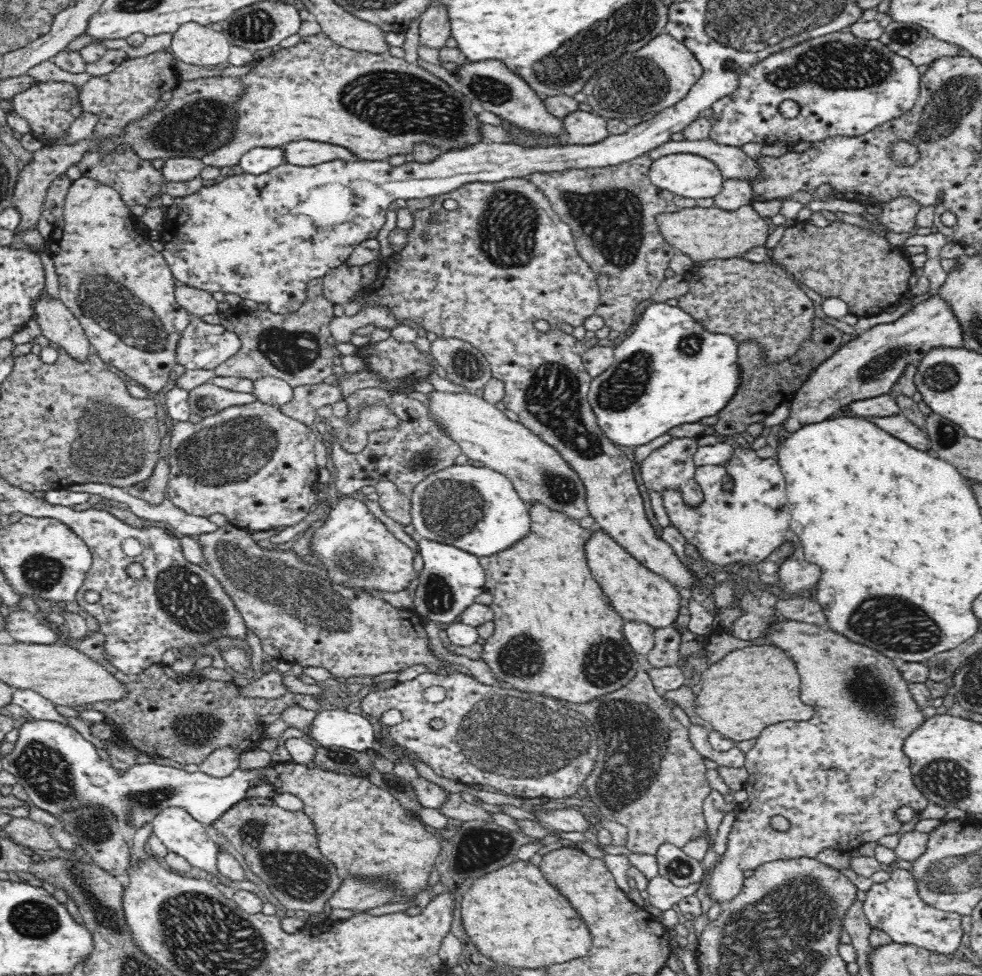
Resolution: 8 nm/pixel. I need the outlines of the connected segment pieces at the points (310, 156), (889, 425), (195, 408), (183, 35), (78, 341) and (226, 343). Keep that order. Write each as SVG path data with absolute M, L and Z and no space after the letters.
M302 139L283 146L285 162L296 166L316 166L318 163L341 160L344 162L360 161L352 151L342 146L332 146L326 142L312 142Z
M894 415L886 418L868 418L876 425L885 430L888 434L894 434L896 438L903 440L918 450L928 452L929 438L926 433L916 426L911 420L904 415Z
M210 382L201 384L189 391L191 412L206 418L229 406L242 406L256 401L252 393L234 392L220 388Z
M187 22L172 33L168 50L182 62L196 66L222 67L227 64L230 43L220 31L197 22Z
M40 297L35 302L34 310L42 335L50 343L57 344L78 363L87 361L93 350L86 331L60 299Z
M192 316L178 342L177 364L188 370L216 368L241 350L234 332Z

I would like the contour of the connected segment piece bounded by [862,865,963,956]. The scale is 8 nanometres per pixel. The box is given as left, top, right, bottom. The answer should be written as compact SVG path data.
M894 865L889 874L886 882L871 885L869 890L866 890L865 900L862 901L862 911L870 929L882 930L894 942L916 945L950 956L962 940L960 910L953 913L926 905L916 893L916 881L909 870Z

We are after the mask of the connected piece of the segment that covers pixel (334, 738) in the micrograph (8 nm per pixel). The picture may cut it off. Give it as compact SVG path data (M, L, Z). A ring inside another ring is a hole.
M332 708L317 712L307 739L316 748L340 746L362 753L372 752L374 737L373 722L358 711Z

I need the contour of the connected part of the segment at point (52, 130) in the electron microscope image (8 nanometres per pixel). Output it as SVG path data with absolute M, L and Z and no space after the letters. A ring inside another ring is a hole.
M65 81L36 82L28 90L11 98L12 112L28 121L31 132L44 142L60 142L67 137L69 126L84 110L79 99L80 87Z

